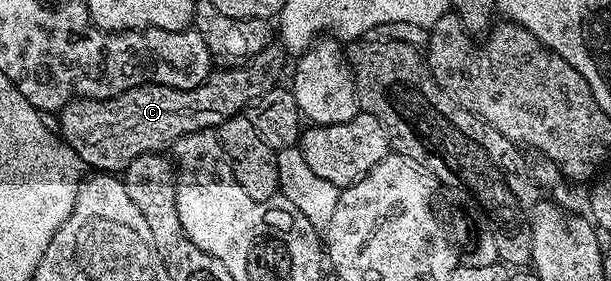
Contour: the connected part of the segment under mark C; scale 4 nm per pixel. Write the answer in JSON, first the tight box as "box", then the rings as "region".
{"box":[58,46,283,174],"region":[[[268,46],[261,54],[257,54],[254,60],[237,68],[225,68],[212,71],[207,81],[199,88],[193,90],[177,90],[160,84],[142,84],[136,88],[130,88],[108,100],[84,100],[76,98],[70,100],[60,109],[58,118],[61,124],[60,136],[67,141],[68,146],[81,157],[88,169],[99,174],[119,174],[141,154],[150,152],[162,153],[163,147],[174,145],[185,134],[199,132],[203,128],[218,129],[229,118],[240,115],[250,108],[251,103],[261,94],[265,94],[270,88],[276,87],[279,71],[283,68],[282,47]]]}

